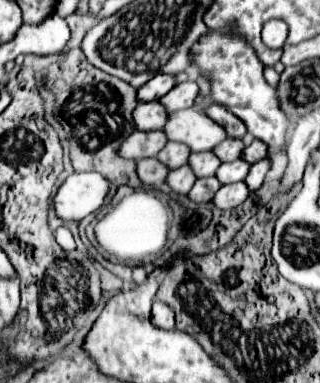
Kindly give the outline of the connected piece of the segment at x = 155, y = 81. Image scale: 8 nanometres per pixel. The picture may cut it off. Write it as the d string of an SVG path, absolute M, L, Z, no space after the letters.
M154 76L152 80L148 80L142 88L138 88L138 100L140 102L152 102L162 98L170 88L174 86L174 76Z

